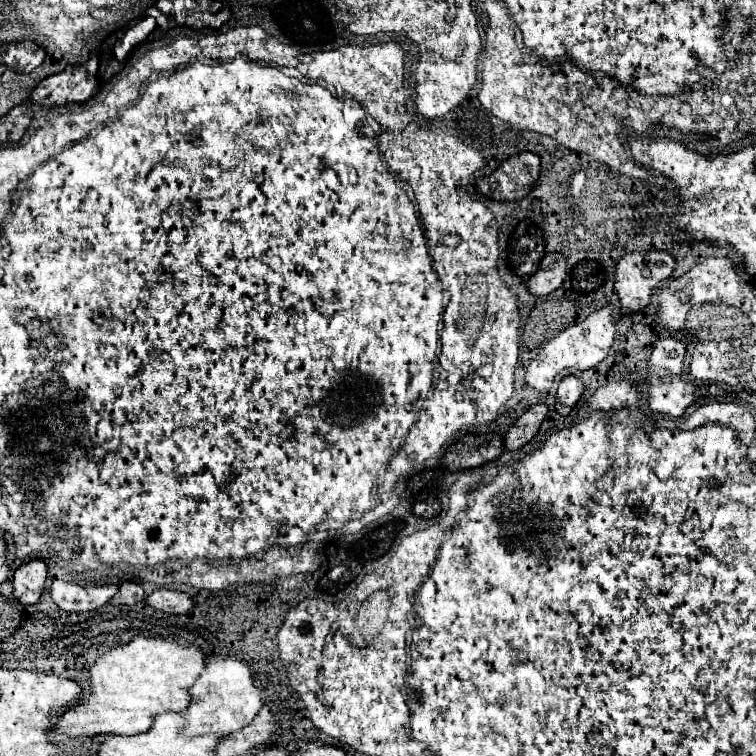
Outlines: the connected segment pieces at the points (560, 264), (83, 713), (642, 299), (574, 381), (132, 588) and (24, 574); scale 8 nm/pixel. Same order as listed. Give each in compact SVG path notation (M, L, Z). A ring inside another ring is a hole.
M546 253L540 261L540 267L536 273L532 273L526 283L528 283L528 291L532 295L548 295L554 289L558 289L562 285L566 277L566 259L560 253Z
M134 637L126 645L118 645L110 649L106 655L96 659L90 665L90 693L84 695L80 701L68 705L56 723L56 733L66 737L80 737L80 735L138 735L146 733L154 721L154 715L164 711L184 711L192 697L188 689L194 685L196 677L204 671L206 655L196 645L178 645L164 639L150 639L150 637Z
M666 251L628 253L616 263L614 293L620 299L620 313L636 313L650 303L652 289L670 277L674 257Z
M574 375L564 377L558 385L558 391L556 391L556 405L554 405L556 411L560 415L568 415L574 409L574 405L578 403L582 389L584 389L584 385L578 377L574 377Z
M126 581L120 585L116 597L112 597L112 603L114 605L134 605L138 601L144 599L144 589L140 583L132 583L132 581Z
M30 559L26 565L20 565L12 575L12 593L14 597L24 603L36 603L44 589L46 581L46 563L42 559Z

